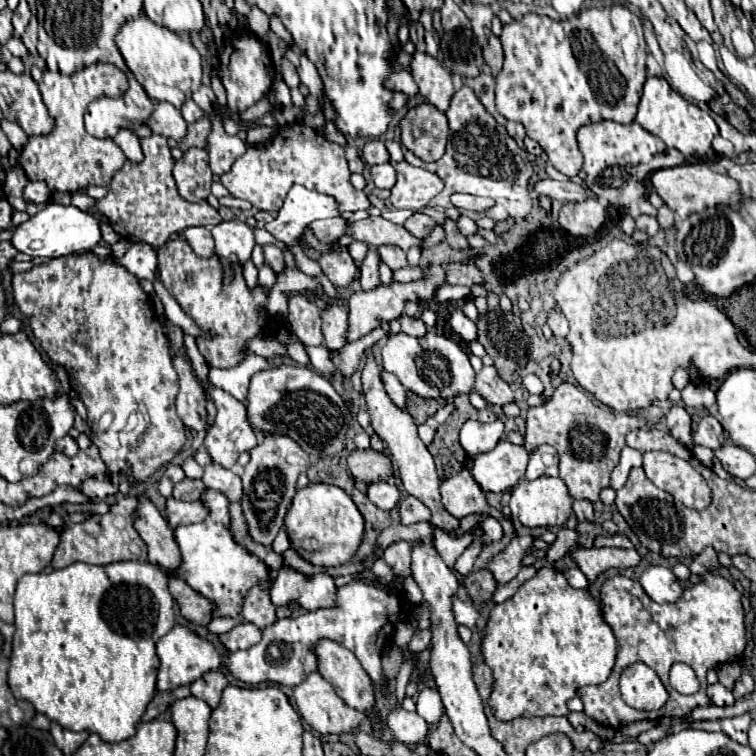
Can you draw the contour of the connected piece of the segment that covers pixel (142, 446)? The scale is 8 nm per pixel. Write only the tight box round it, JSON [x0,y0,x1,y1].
[12,252,186,482]

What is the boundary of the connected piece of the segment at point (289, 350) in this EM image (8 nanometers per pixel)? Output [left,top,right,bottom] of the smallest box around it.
[286,344,310,364]

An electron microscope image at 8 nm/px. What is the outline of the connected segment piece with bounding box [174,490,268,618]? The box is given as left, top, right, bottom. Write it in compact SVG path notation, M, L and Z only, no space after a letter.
M204 490L200 502L208 506L208 518L204 518L204 522L178 526L174 530L174 540L180 548L180 566L174 570L174 576L188 582L188 586L192 586L204 598L212 600L216 604L216 618L236 618L242 610L248 586L264 582L264 578L268 578L268 566L234 540L228 514L230 500L222 492Z

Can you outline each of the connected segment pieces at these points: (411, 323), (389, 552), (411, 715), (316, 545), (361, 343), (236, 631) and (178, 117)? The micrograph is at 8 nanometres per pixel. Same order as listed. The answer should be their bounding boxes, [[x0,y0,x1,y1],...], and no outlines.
[[400,314,426,338],[384,540,410,576],[386,708,428,744],[286,484,364,568],[338,328,384,378],[220,622,262,652],[146,102,188,142]]

